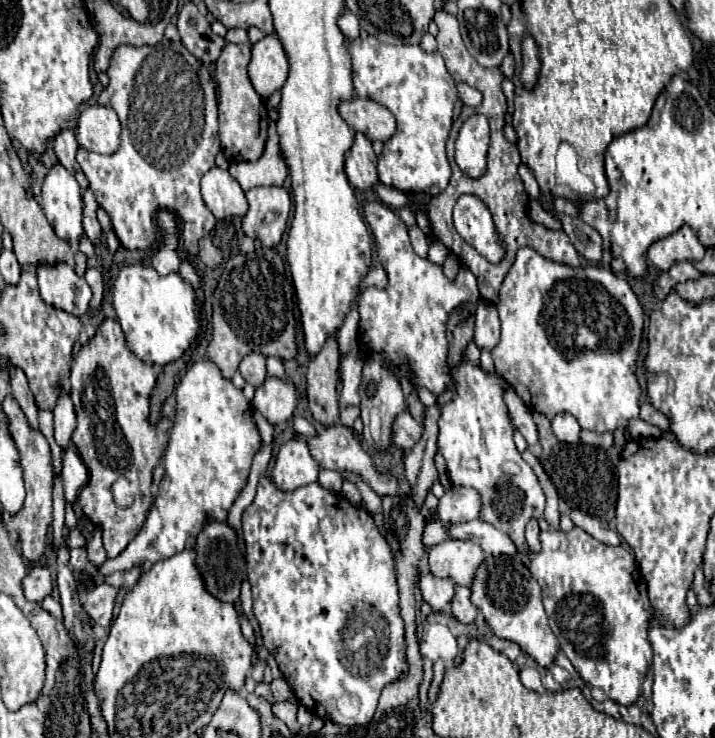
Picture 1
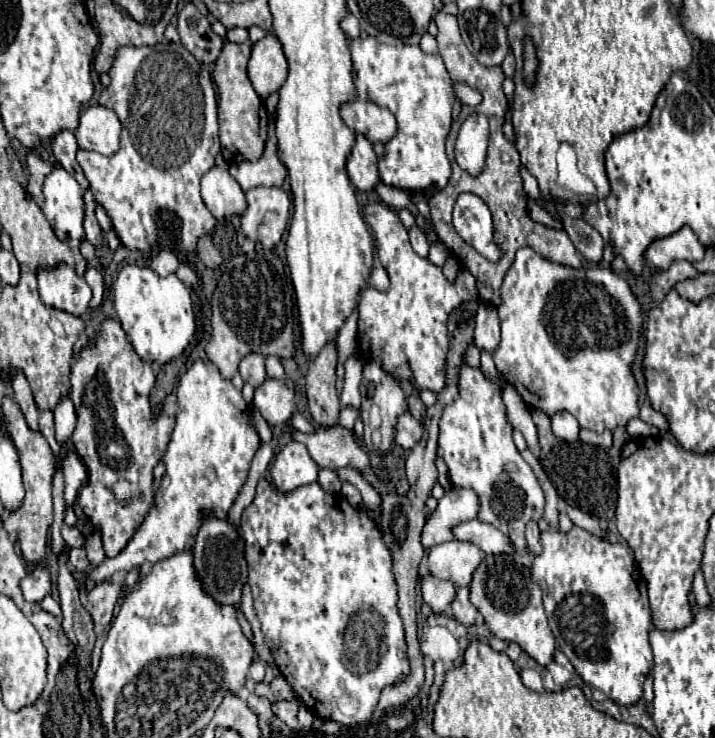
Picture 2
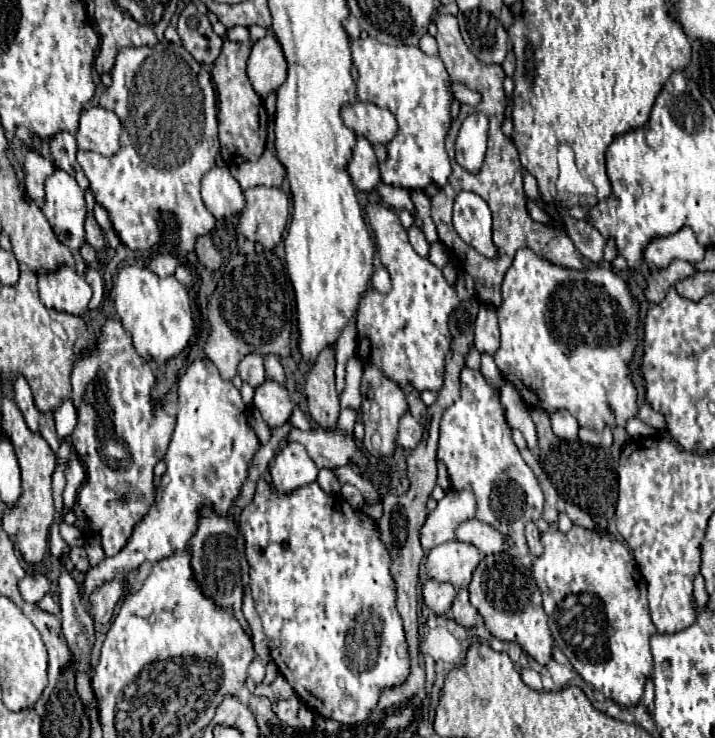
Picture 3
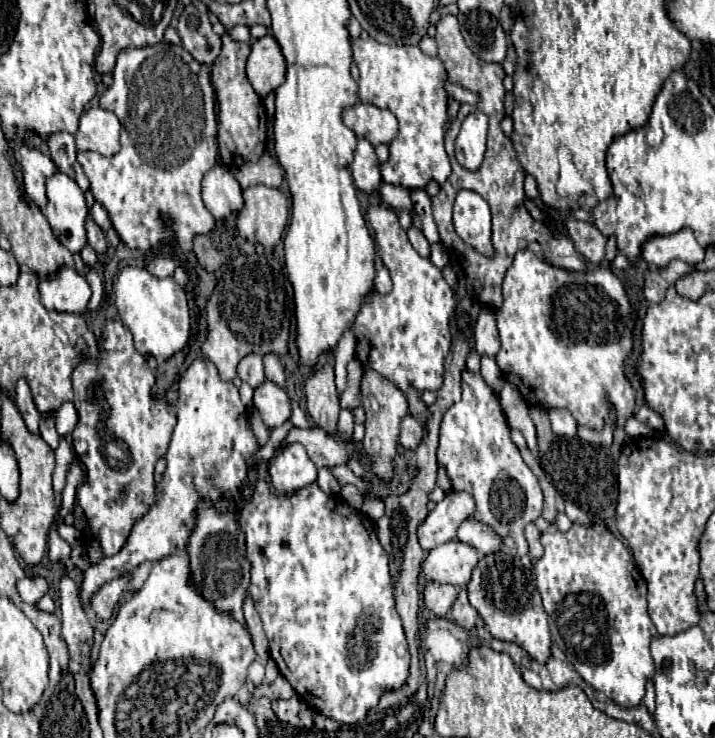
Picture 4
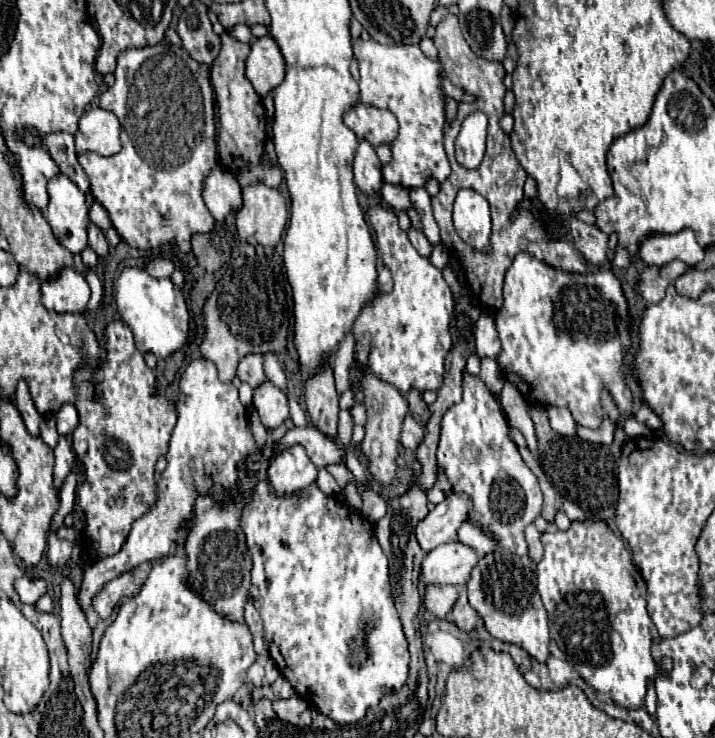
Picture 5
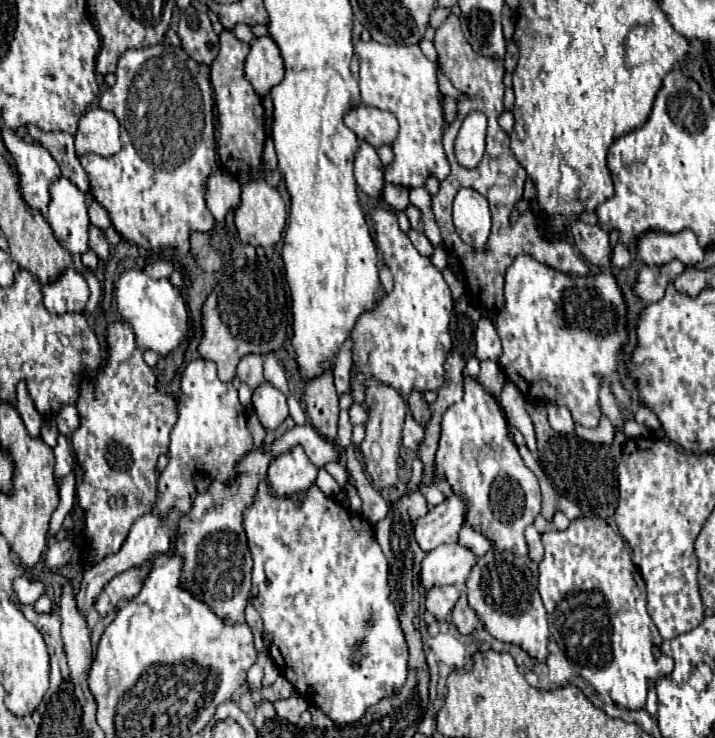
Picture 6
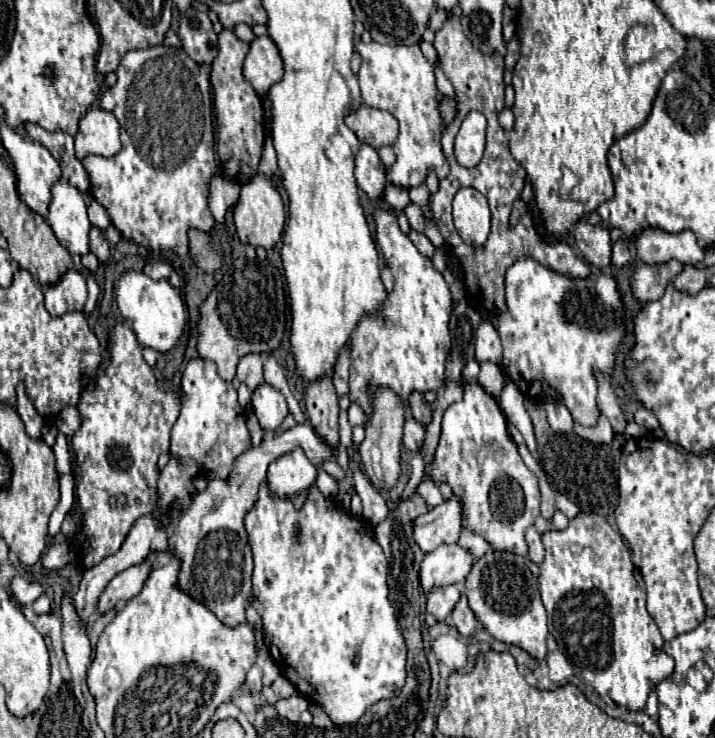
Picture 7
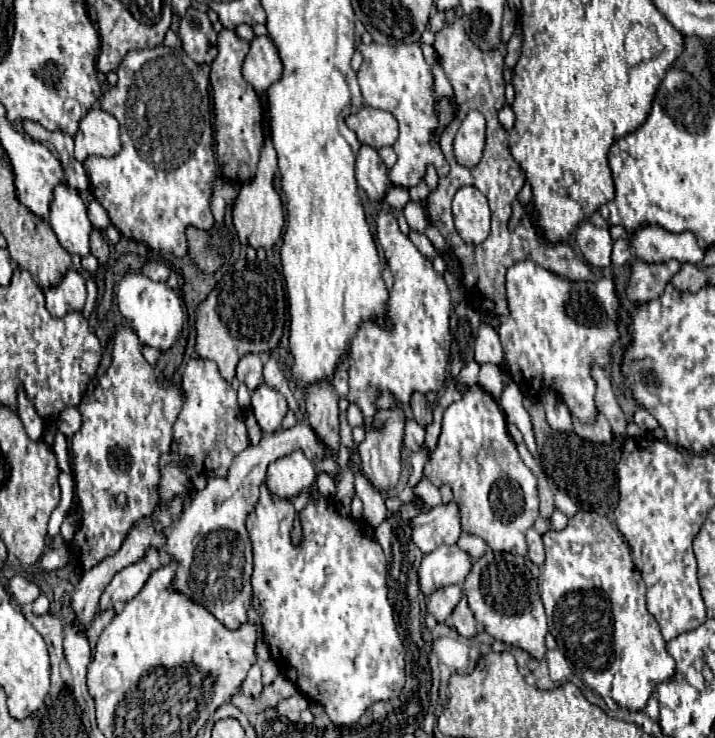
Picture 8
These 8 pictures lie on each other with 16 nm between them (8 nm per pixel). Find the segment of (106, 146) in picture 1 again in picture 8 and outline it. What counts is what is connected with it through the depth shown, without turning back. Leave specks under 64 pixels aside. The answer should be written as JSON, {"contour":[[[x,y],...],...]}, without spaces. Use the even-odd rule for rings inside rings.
{"contour":[[[92,108],[80,120],[80,130],[74,136],[74,144],[74,158],[80,164],[84,164],[90,156],[116,156],[122,148],[118,120],[100,108]]]}

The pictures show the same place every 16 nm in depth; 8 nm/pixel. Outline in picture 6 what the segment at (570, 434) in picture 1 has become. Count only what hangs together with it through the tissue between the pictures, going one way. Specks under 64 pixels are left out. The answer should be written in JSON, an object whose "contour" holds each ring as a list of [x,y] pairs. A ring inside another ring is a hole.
{"contour":[[[548,402],[546,404],[546,412],[548,412],[548,422],[550,422],[554,432],[574,434],[574,420],[572,420],[572,414],[568,412],[568,408]]]}

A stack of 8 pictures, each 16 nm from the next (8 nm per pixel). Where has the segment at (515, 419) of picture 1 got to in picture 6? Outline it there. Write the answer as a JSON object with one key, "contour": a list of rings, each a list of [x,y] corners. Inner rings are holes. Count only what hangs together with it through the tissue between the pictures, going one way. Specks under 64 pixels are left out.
{"contour":[[[506,382],[504,384],[504,390],[500,394],[500,406],[506,414],[506,420],[508,424],[516,426],[524,440],[526,440],[526,446],[528,450],[536,456],[536,436],[534,436],[534,426],[532,426],[532,420],[526,412],[526,404],[524,404],[524,396],[522,392],[516,388],[516,384],[512,382]]]}

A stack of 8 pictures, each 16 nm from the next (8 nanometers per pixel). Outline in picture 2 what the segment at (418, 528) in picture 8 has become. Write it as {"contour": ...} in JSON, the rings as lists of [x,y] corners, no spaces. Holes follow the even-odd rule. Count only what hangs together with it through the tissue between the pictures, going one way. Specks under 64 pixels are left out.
{"contour":[[[466,488],[446,490],[436,510],[426,518],[426,524],[422,528],[422,546],[430,550],[432,546],[454,540],[452,530],[456,528],[456,524],[476,518],[476,512],[478,512],[478,500],[472,490]]]}

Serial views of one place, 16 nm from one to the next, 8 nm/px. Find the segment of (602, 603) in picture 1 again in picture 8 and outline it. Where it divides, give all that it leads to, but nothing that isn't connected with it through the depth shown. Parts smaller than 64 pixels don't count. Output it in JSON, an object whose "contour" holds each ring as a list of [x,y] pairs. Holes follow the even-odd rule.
{"contour":[[[578,510],[564,530],[548,530],[542,540],[546,546],[546,562],[540,578],[540,596],[548,616],[548,630],[556,638],[558,648],[572,664],[574,674],[594,692],[614,698],[622,708],[644,710],[658,684],[674,678],[676,662],[666,652],[666,640],[656,618],[646,610],[646,586],[632,564],[630,546],[606,516],[588,510]]]}

